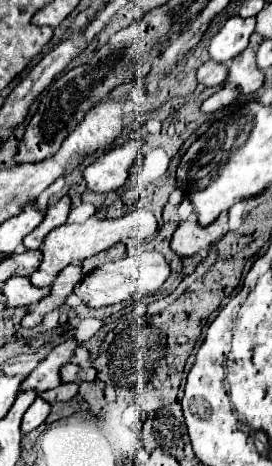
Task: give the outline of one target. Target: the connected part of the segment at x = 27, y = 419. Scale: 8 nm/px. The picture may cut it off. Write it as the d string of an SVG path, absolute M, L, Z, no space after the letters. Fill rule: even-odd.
M36 397L36 401L28 407L28 411L22 417L22 425L20 425L22 433L30 433L38 425L42 425L46 421L48 413L50 413L50 405L42 397Z

